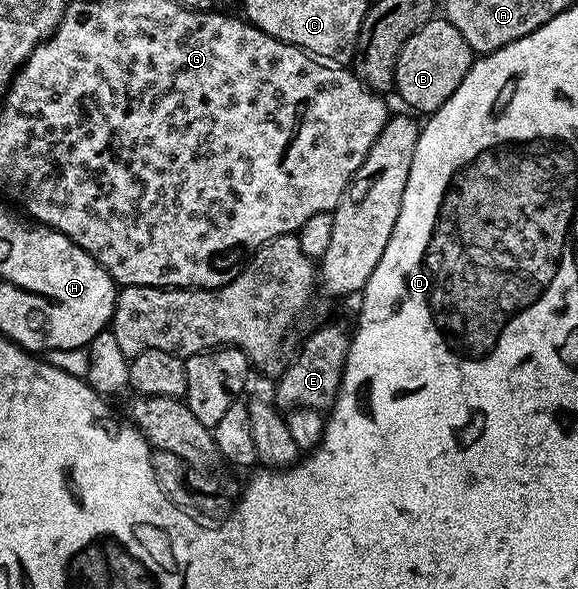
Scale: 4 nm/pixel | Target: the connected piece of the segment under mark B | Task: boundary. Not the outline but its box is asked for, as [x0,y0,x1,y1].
[393,17,476,113]

